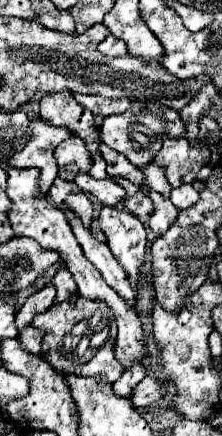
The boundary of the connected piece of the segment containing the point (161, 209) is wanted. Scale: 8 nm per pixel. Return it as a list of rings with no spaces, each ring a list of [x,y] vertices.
[[[143,190],[143,192],[153,200],[155,208],[153,208],[151,216],[149,216],[149,226],[155,232],[155,236],[159,236],[159,234],[163,234],[171,226],[171,222],[175,222],[179,210],[171,204],[171,200],[163,198],[161,194],[157,194],[153,190]]]

